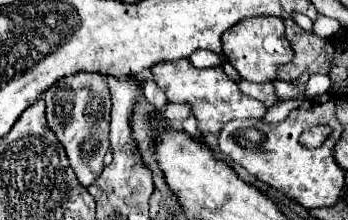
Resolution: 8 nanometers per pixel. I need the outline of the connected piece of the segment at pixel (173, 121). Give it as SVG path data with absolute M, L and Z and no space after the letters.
M167 104L163 116L167 118L169 126L181 128L183 120L187 120L189 116L193 116L193 112L191 112L191 106L189 104Z

